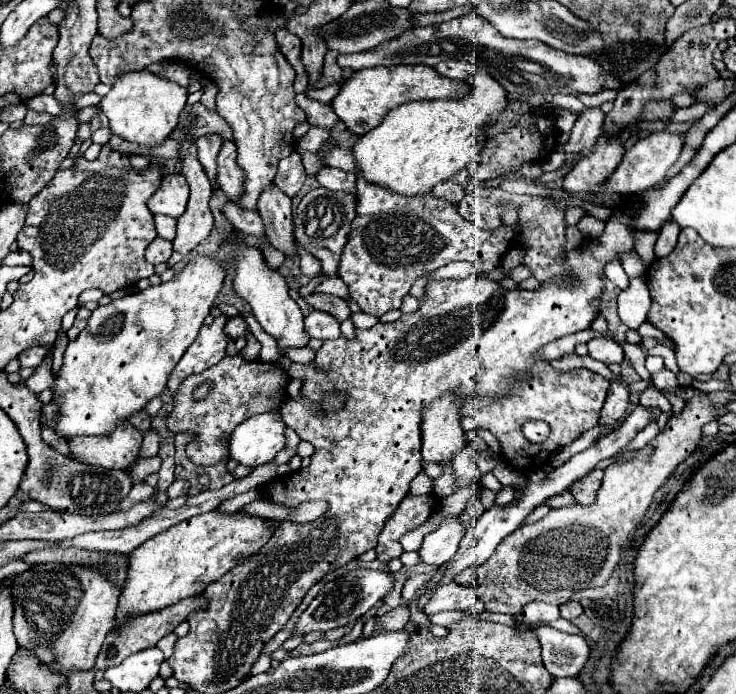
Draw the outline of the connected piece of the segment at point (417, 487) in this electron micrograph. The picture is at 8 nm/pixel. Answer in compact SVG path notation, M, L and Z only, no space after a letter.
M419 472L411 482L411 494L431 494L431 478L425 472Z

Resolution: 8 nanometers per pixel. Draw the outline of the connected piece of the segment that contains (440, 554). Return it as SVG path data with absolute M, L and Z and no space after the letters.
M457 516L457 520L449 520L441 524L441 528L425 536L419 548L419 560L429 566L441 566L449 562L457 552L463 534L465 534L465 528L461 524L461 516Z

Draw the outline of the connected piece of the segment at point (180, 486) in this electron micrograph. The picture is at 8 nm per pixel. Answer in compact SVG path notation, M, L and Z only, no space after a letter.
M175 480L169 488L169 498L179 498L179 496L187 496L187 490L191 488L191 484L187 480Z

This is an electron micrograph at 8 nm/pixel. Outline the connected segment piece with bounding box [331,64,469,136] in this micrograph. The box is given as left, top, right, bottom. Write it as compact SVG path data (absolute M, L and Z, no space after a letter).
M391 66L391 68L371 68L371 70L359 70L353 72L343 84L339 94L331 100L331 108L335 114L345 122L347 130L363 136L365 132L377 128L385 114L411 100L443 100L443 98L461 98L467 94L469 84L445 78L437 74L435 68L431 66Z

